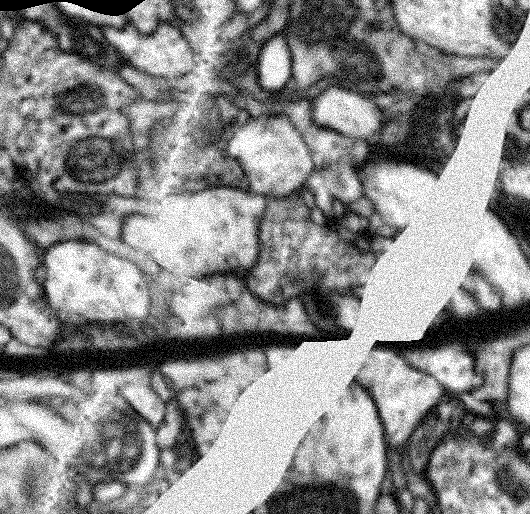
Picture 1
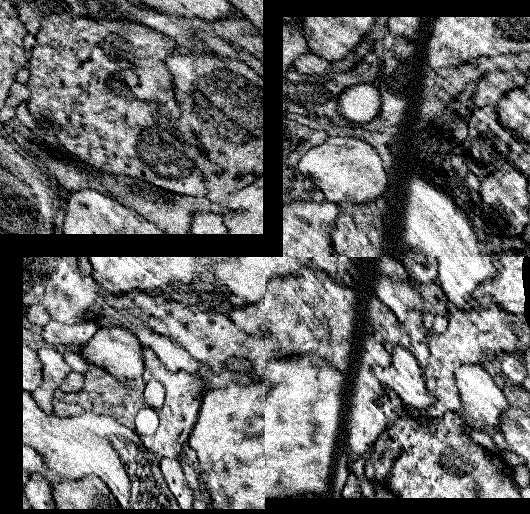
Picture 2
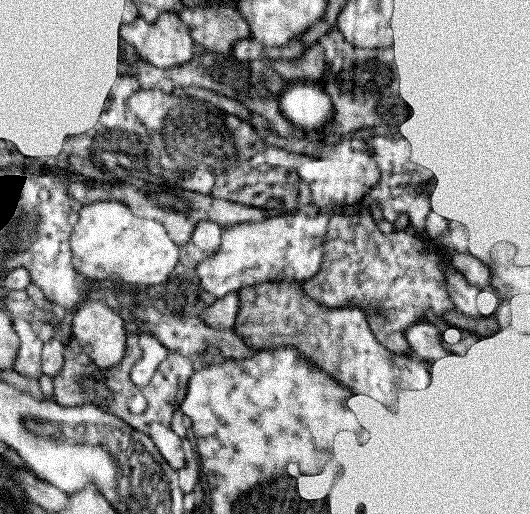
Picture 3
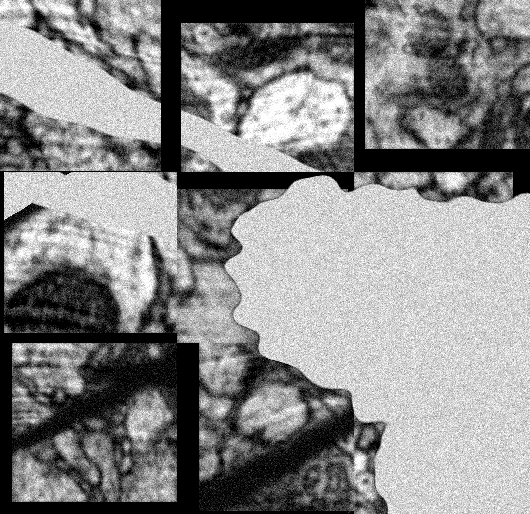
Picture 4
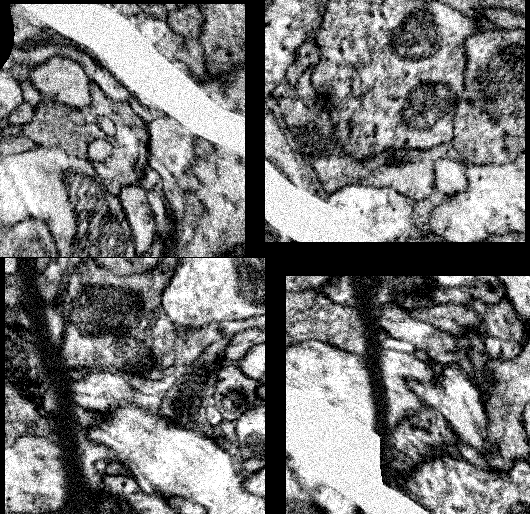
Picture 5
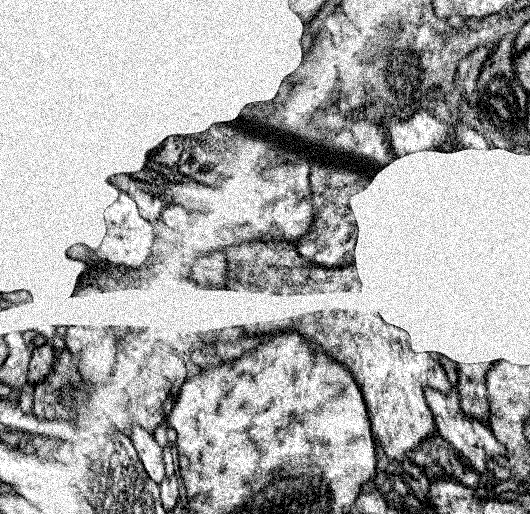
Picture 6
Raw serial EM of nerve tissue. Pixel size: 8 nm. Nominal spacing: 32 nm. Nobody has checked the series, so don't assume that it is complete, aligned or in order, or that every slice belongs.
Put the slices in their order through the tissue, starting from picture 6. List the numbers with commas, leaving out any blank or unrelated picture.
6, 3, 4, 1, 2, 5

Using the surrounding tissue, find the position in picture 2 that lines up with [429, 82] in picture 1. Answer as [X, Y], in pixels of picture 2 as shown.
[445, 102]

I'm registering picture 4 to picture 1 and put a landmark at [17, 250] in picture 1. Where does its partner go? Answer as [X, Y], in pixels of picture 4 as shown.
[218, 96]

